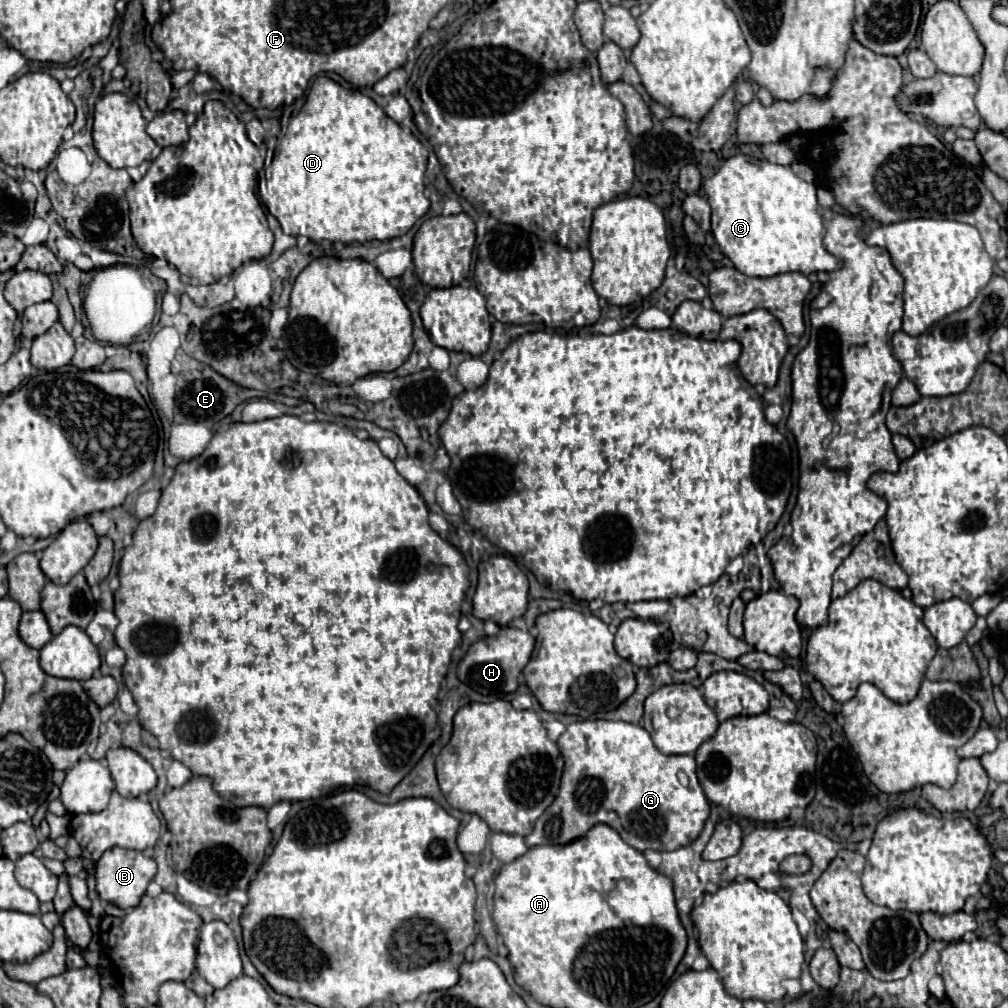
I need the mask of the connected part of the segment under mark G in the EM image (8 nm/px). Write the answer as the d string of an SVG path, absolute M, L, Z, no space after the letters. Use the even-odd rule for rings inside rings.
M582 720L574 722L566 728L566 732L558 738L560 754L564 758L564 774L556 800L546 808L546 812L536 820L532 834L528 834L526 846L540 844L568 844L580 836L584 836L594 824L602 822L614 828L616 832L626 834L626 842L638 850L646 850L652 842L688 846L702 832L708 816L710 804L704 798L704 790L696 778L696 761L694 755L662 754L650 734L640 724L630 722L614 722L614 720ZM598 738L606 738L608 746L604 754L602 742Z

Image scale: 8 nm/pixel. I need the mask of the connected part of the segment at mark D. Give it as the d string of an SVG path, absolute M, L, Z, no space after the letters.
M318 76L302 110L290 120L288 130L276 146L271 165L258 179L258 197L280 222L284 234L306 236L312 242L370 242L404 236L430 208L424 196L427 148L406 128L390 120L366 94L346 90L338 82Z

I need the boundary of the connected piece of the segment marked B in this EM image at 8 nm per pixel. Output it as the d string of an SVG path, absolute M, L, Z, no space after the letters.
M110 848L102 854L102 858L96 862L96 890L102 900L116 904L118 908L136 908L140 904L140 898L146 892L148 882L156 874L156 862L154 858L144 856L138 850L128 848Z

